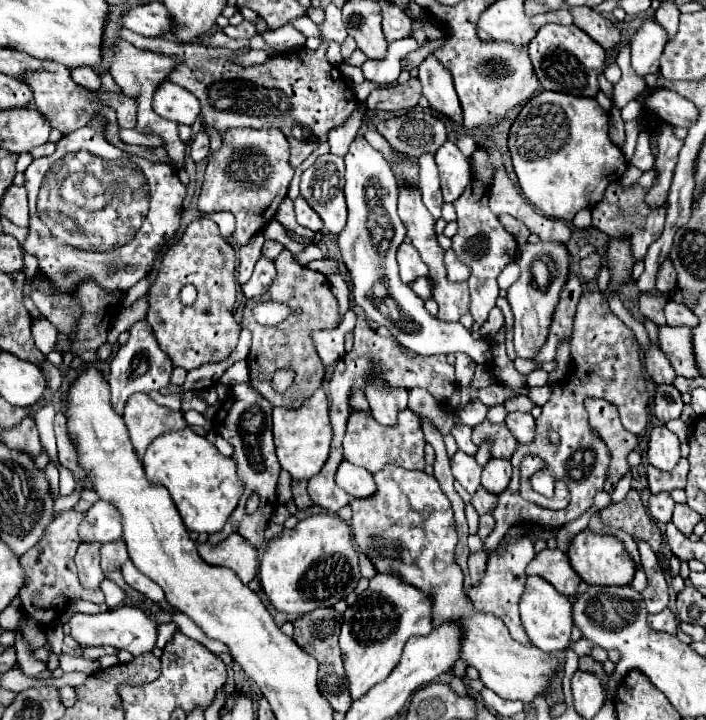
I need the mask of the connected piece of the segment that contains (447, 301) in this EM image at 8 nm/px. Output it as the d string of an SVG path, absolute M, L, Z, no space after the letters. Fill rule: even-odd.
M435 272L435 290L433 300L439 304L437 318L443 322L459 322L459 318L469 312L469 288L467 282L449 282L445 272Z

